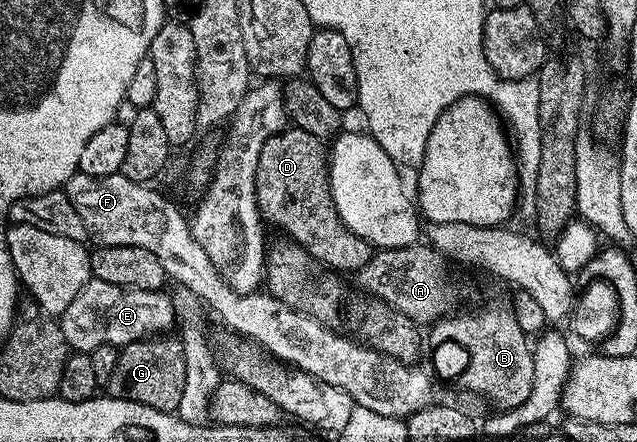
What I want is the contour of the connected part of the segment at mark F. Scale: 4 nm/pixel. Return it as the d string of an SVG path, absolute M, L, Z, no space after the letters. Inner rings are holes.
M79 171L75 176L70 177L68 183L63 186L63 192L72 207L78 212L86 236L90 242L93 241L92 244L99 247L141 247L143 250L149 251L162 264L166 278L174 280L180 284L178 285L180 288L200 298L202 304L205 304L211 311L213 309L219 315L220 319L230 328L228 329L230 332L252 341L276 360L309 375L314 375L317 379L322 379L325 383L330 383L341 391L346 391L356 406L367 407L367 411L376 411L379 415L408 419L415 411L426 409L427 406L434 404L434 378L428 372L425 374L421 369L413 369L417 367L412 364L399 362L393 357L383 355L378 349L371 349L351 337L349 339L341 336L343 334L340 332L319 324L313 317L291 308L267 291L239 293L231 288L216 271L215 265L207 256L207 251L199 246L198 241L194 238L186 214L184 217L171 200L151 188L153 187L144 182L127 179L121 173L97 177Z

